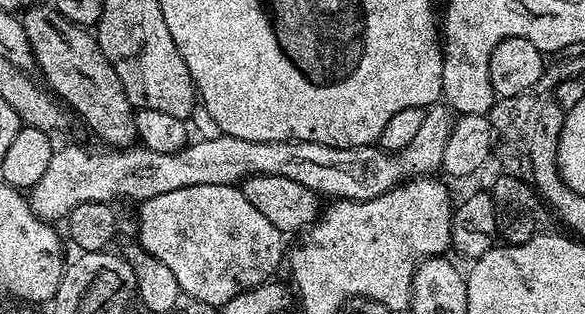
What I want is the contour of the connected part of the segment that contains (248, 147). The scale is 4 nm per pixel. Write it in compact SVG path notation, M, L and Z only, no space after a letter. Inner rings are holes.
M436 104L426 107L421 128L409 144L400 150L390 152L378 145L354 146L353 148L337 148L329 144L316 142L258 142L257 140L241 140L241 136L229 136L220 133L218 138L199 138L175 152L153 152L142 144L126 148L98 148L86 150L83 146L63 146L52 153L49 168L45 168L45 176L37 180L37 184L29 191L29 201L33 212L44 222L52 224L66 219L67 214L77 204L90 202L114 203L114 198L132 198L135 204L142 204L151 197L164 195L165 192L176 191L179 188L190 188L194 185L231 185L241 184L246 178L261 176L286 176L297 184L305 184L314 194L327 200L353 200L364 202L373 200L395 186L410 182L412 178L422 178L434 175L443 165L445 148L449 144L453 111L446 104Z

